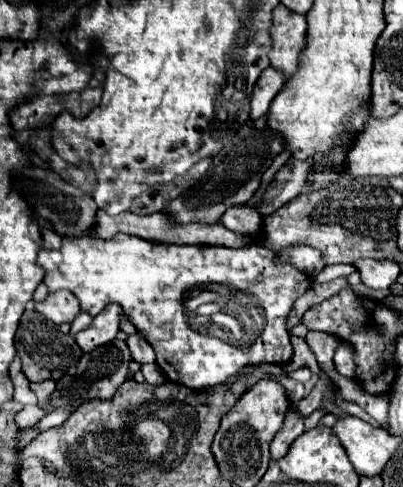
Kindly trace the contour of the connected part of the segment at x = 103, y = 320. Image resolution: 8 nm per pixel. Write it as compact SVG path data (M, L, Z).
M109 303L91 323L91 327L79 331L75 335L77 345L83 347L83 351L93 351L99 345L105 345L117 337L117 331L121 327L121 313L123 309L117 303Z

